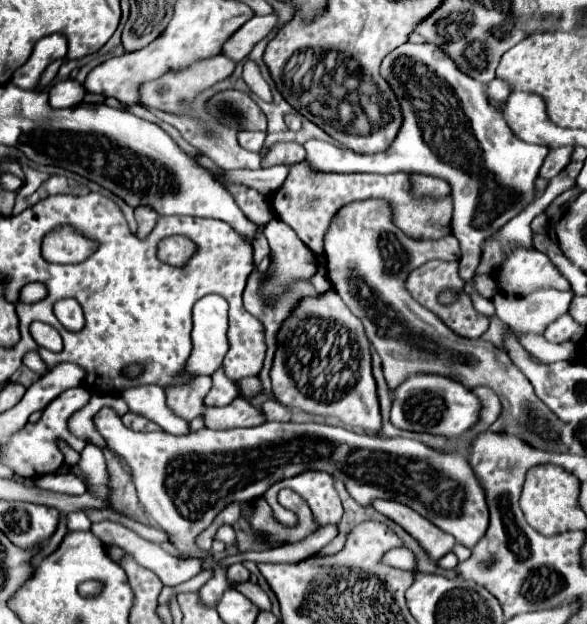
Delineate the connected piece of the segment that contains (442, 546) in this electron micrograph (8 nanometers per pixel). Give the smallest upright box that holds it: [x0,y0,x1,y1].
[373,499,455,561]

